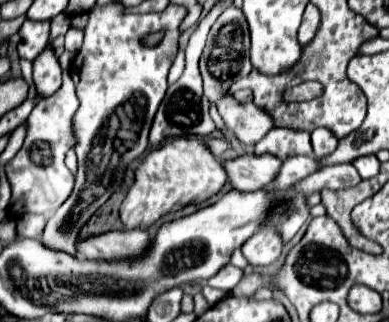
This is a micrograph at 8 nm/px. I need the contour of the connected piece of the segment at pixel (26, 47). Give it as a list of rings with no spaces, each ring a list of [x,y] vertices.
[[[24,21],[18,32],[20,36],[19,55],[21,59],[29,59],[33,61],[37,57],[37,53],[41,53],[41,49],[45,49],[47,41],[49,41],[49,23],[45,21]]]

